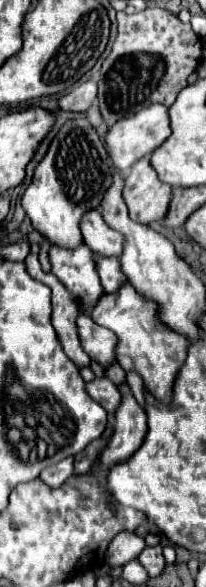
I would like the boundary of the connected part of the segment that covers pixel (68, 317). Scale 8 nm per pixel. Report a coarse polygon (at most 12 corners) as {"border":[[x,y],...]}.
{"border":[[37,253],[25,259],[33,279],[51,287],[51,323],[67,357],[89,365],[75,319],[79,309],[65,285],[41,269]]}

